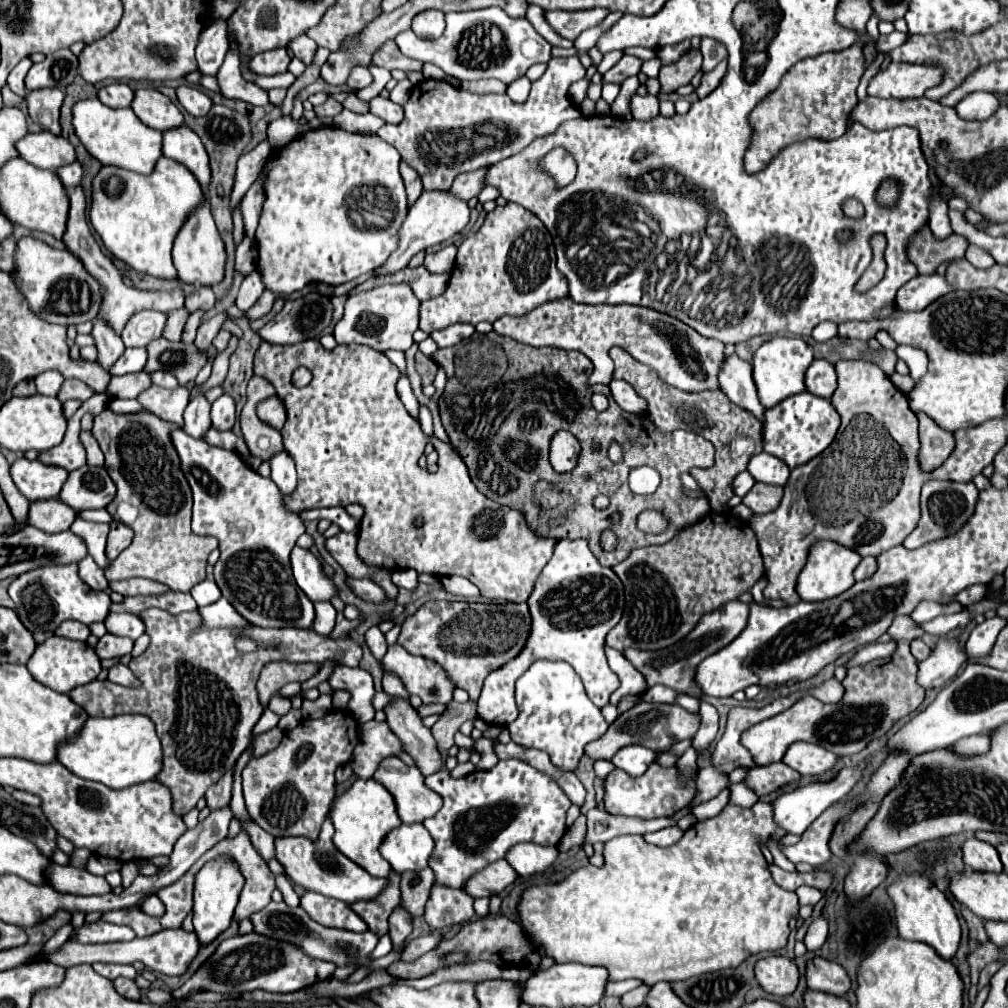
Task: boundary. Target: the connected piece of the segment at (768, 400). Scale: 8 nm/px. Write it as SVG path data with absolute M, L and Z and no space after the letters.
M776 336L768 342L764 342L752 358L752 368L754 368L754 382L758 388L758 398L766 408L774 408L782 400L800 394L806 390L804 378L806 370L812 364L812 348L806 344L802 338L782 338Z

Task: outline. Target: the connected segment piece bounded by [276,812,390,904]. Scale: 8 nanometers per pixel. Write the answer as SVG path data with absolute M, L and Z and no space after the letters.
M329 812L328 818L322 824L320 836L316 840L310 840L310 838L276 838L276 860L284 866L288 878L294 884L300 884L302 888L306 888L310 892L338 898L338 900L344 900L346 904L378 898L386 890L386 886L390 884L388 878L370 876L366 870L362 870L362 866L358 866L356 862L350 862L350 858L346 858L334 846L332 836L334 836L334 824L332 824Z

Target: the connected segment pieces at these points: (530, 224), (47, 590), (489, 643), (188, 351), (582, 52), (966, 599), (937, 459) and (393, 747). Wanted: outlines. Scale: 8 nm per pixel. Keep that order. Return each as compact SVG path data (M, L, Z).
M518 204L496 206L496 210L488 212L482 228L460 244L456 266L452 270L448 288L440 296L420 304L420 330L430 334L432 330L442 330L458 322L476 326L482 320L496 322L502 316L524 316L536 306L542 306L544 302L560 300L566 294L568 294L568 284L566 278L556 270L552 236L542 224L542 220Z
M44 566L30 570L10 584L8 594L16 604L18 618L30 632L54 632L64 620L78 620L88 626L92 622L104 620L112 604L106 592L96 592L80 580L78 566Z
M434 600L420 606L412 616L408 616L402 622L402 632L398 636L398 644L406 648L414 656L428 658L436 664L440 664L448 678L460 688L464 688L470 694L470 700L478 700L484 678L504 666L508 660L512 660L524 646L530 632L530 612L526 604L476 604L476 602L446 602L446 600Z
M166 338L150 342L150 346L146 346L146 352L148 362L144 366L144 372L166 370L172 372L180 380L180 384L194 380L206 362L206 358L198 354L194 344L170 342Z
M612 12L612 14L608 14L598 26L594 26L594 28L590 28L590 30L586 30L586 32L582 32L580 36L578 36L578 42L574 42L574 46L578 48L578 56L580 56L580 60L582 60L582 65L587 69L592 62L590 62L590 58L588 58L588 54L586 54L586 50L590 50L596 42L598 42L598 38L620 18L622 14L620 12Z
M970 586L962 594L958 594L956 600L962 602L964 606L972 606L972 604L976 604L976 602L980 602L984 598L986 590L988 590L988 586Z
M925 413L917 415L920 420L920 464L922 470L934 470L938 468L954 450L954 436L948 430L942 430L934 424L934 420Z
M370 720L360 728L360 742L354 748L350 766L354 768L354 774L358 778L370 778L376 772L382 758L398 752L406 752L406 750L402 750L402 742L394 738L390 726L386 726L386 722Z

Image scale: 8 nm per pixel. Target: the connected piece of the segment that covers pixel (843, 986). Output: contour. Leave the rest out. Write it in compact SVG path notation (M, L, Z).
M814 958L812 962L808 962L806 980L810 990L820 990L834 996L846 996L846 992L850 990L850 976L846 974L846 970L824 958Z

